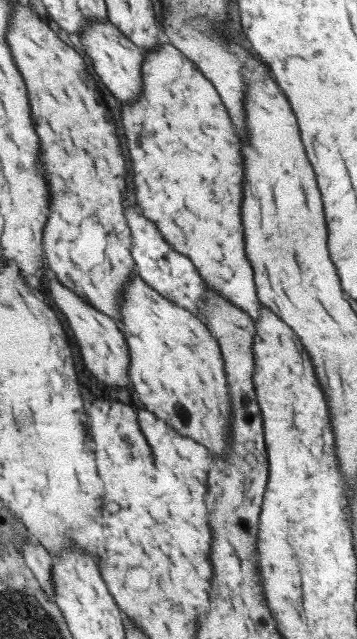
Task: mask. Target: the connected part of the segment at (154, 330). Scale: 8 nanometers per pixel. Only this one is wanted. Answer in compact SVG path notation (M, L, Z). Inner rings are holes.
M135 270L121 290L119 320L129 356L127 377L136 403L178 434L196 440L214 456L222 456L232 409L220 349L205 324L160 296Z

